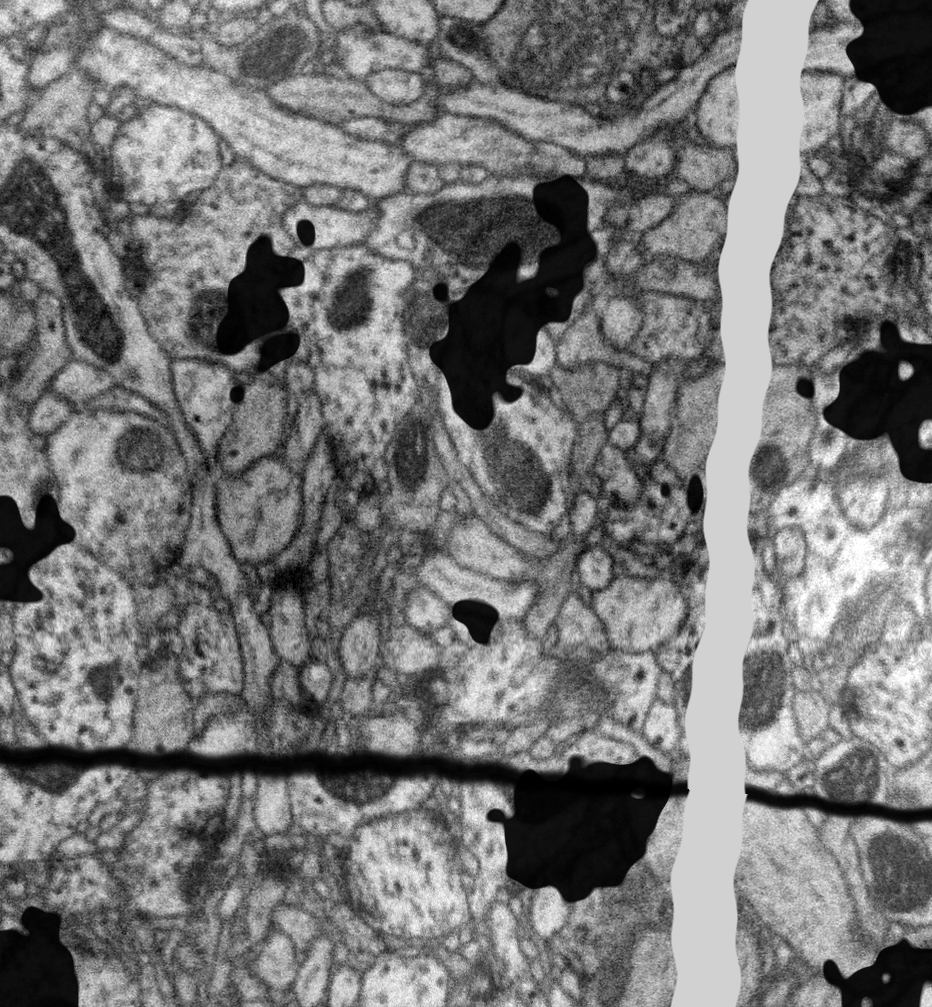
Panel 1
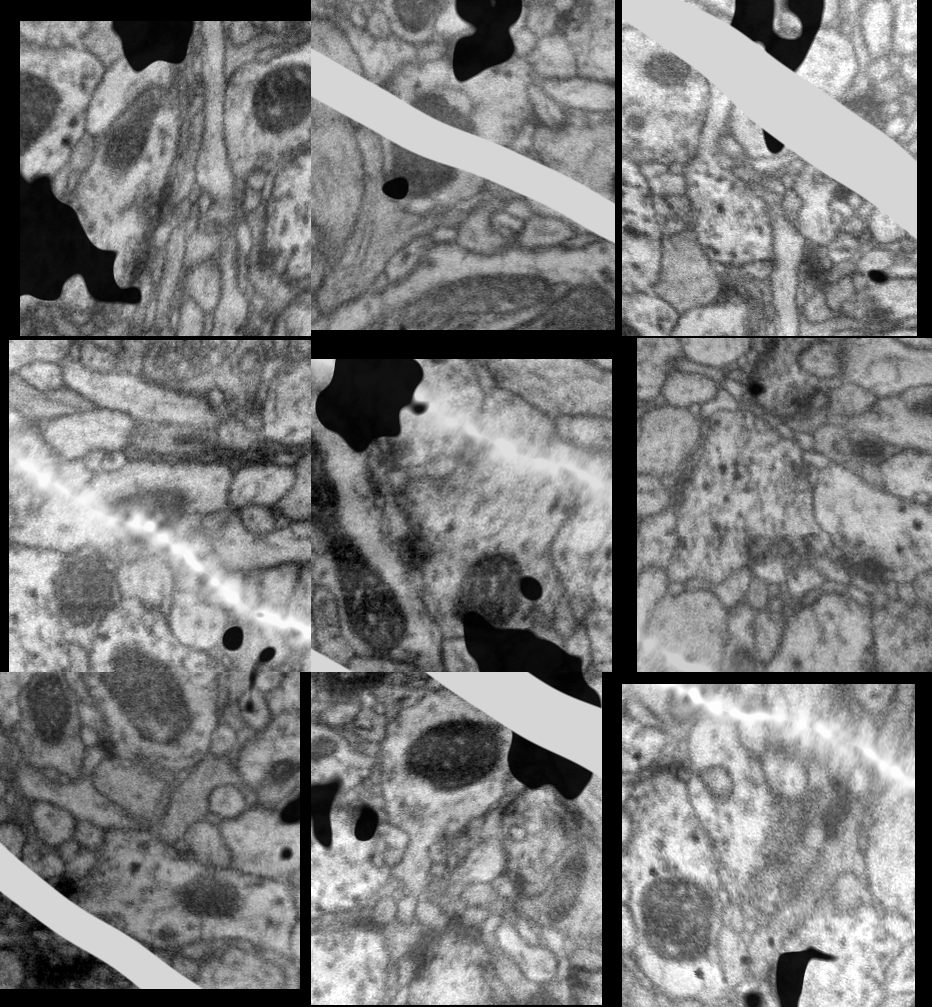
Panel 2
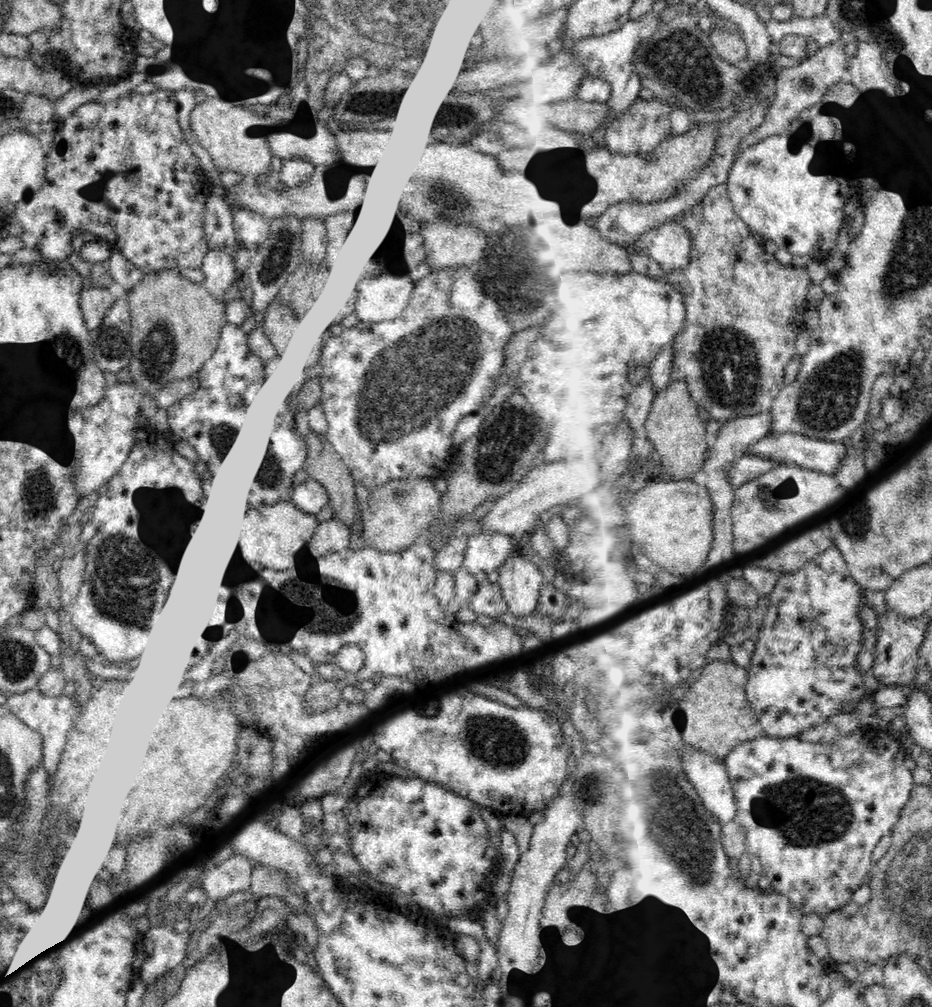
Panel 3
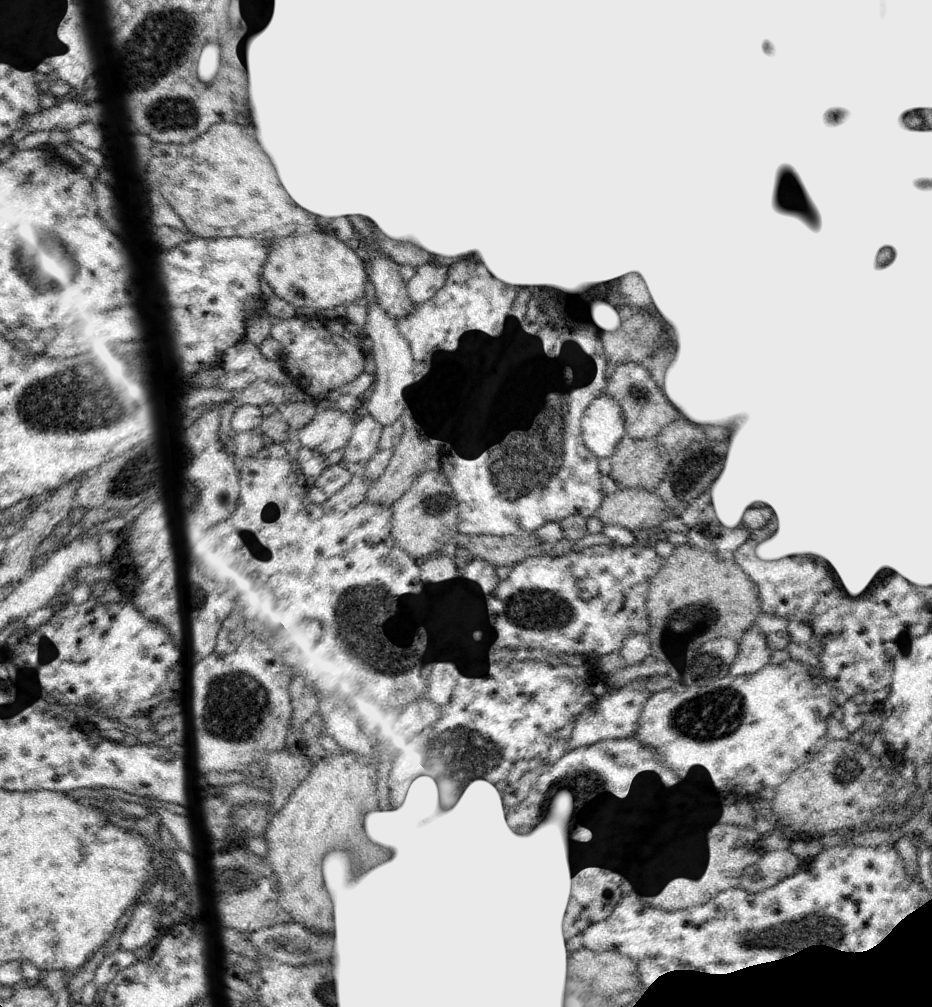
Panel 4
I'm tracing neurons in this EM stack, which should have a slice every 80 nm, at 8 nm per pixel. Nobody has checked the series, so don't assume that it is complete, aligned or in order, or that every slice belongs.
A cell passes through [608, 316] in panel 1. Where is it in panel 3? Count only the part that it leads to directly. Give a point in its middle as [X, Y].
[251, 230]

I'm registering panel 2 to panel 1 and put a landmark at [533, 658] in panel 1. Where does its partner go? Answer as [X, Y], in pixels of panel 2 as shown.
[164, 876]

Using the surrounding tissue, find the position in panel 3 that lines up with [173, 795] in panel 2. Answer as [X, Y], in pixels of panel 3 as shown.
[363, 503]

